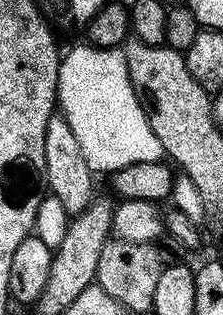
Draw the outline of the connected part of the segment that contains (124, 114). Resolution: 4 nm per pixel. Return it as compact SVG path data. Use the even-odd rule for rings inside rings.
M83 42L67 56L65 53L58 66L58 103L61 115L72 126L72 134L76 134L76 142L80 142L91 173L113 174L136 162L163 159L160 138L156 138L146 109L130 81L125 51L96 48Z

